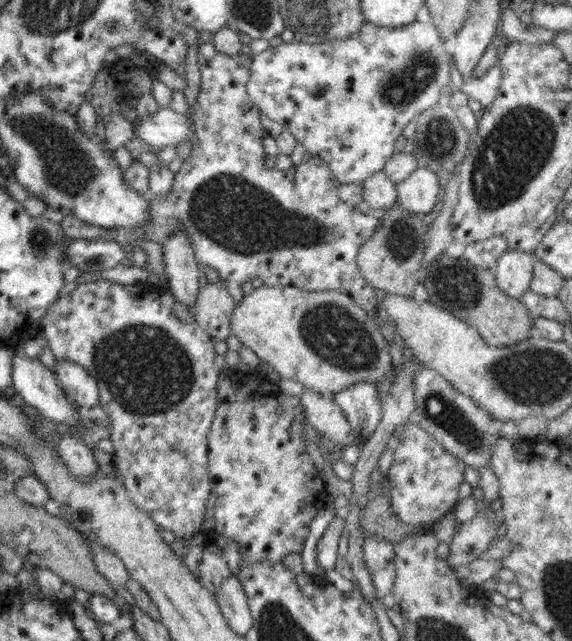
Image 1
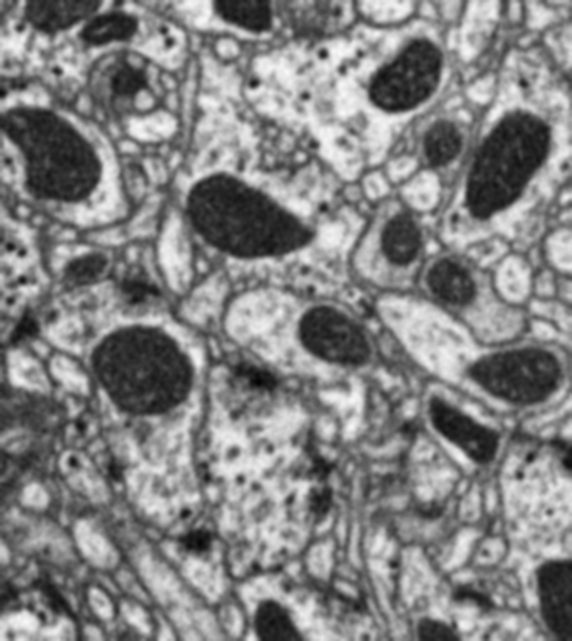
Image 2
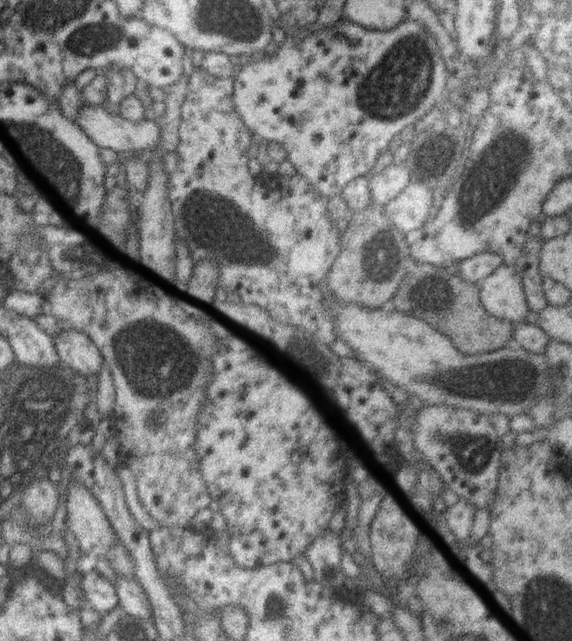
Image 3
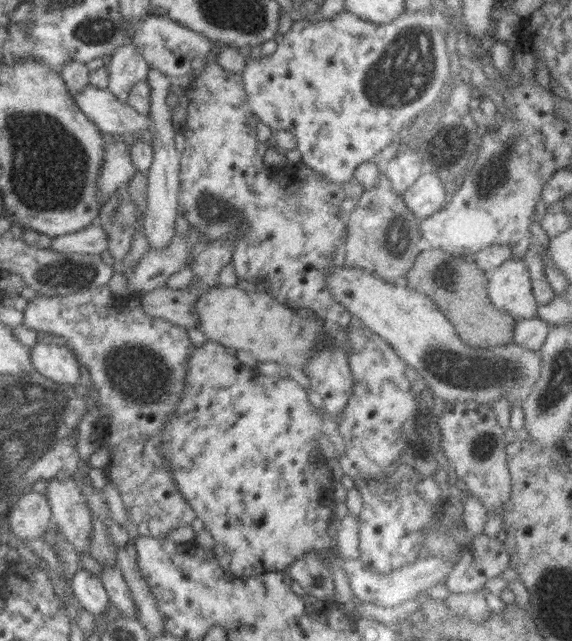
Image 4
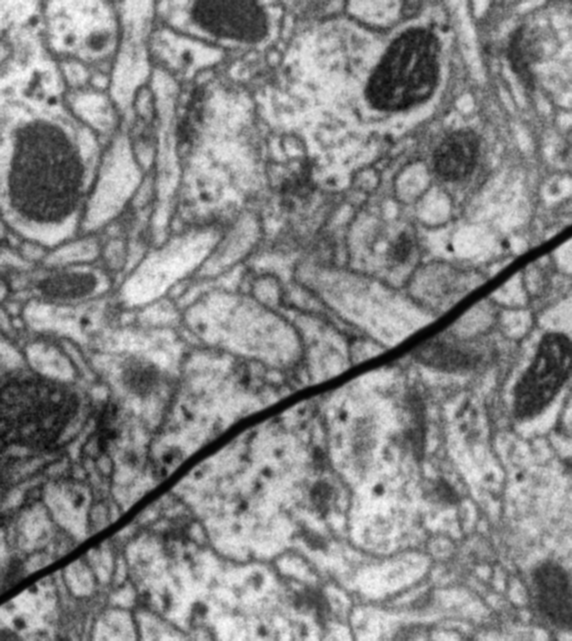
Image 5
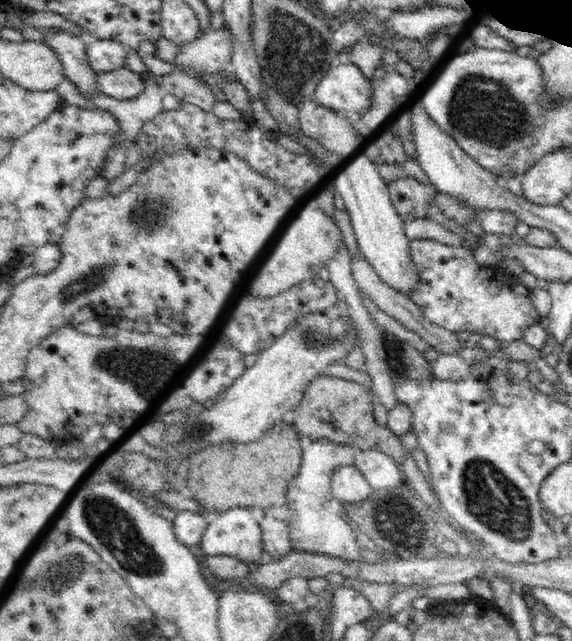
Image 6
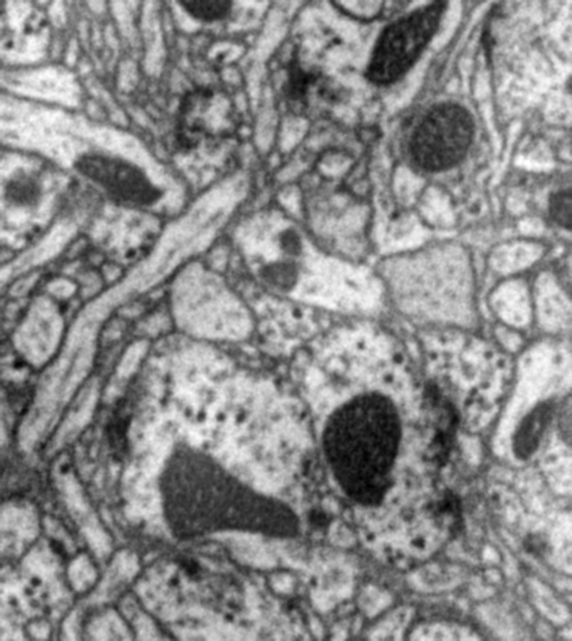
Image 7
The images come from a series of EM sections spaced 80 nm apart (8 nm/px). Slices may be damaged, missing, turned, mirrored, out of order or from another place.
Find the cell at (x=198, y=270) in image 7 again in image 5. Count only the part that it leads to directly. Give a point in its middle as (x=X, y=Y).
(x=238, y=323)

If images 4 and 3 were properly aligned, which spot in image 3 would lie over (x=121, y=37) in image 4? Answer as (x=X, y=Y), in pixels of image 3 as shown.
(x=111, y=47)

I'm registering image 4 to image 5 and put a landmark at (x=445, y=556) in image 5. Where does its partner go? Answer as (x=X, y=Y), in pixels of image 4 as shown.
(x=453, y=567)

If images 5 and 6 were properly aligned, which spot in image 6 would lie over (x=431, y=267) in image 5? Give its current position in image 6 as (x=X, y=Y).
(x=294, y=460)

